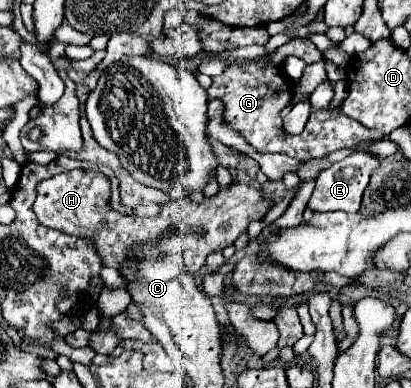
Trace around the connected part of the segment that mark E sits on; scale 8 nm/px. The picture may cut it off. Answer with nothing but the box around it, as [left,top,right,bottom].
[309,151,381,213]

